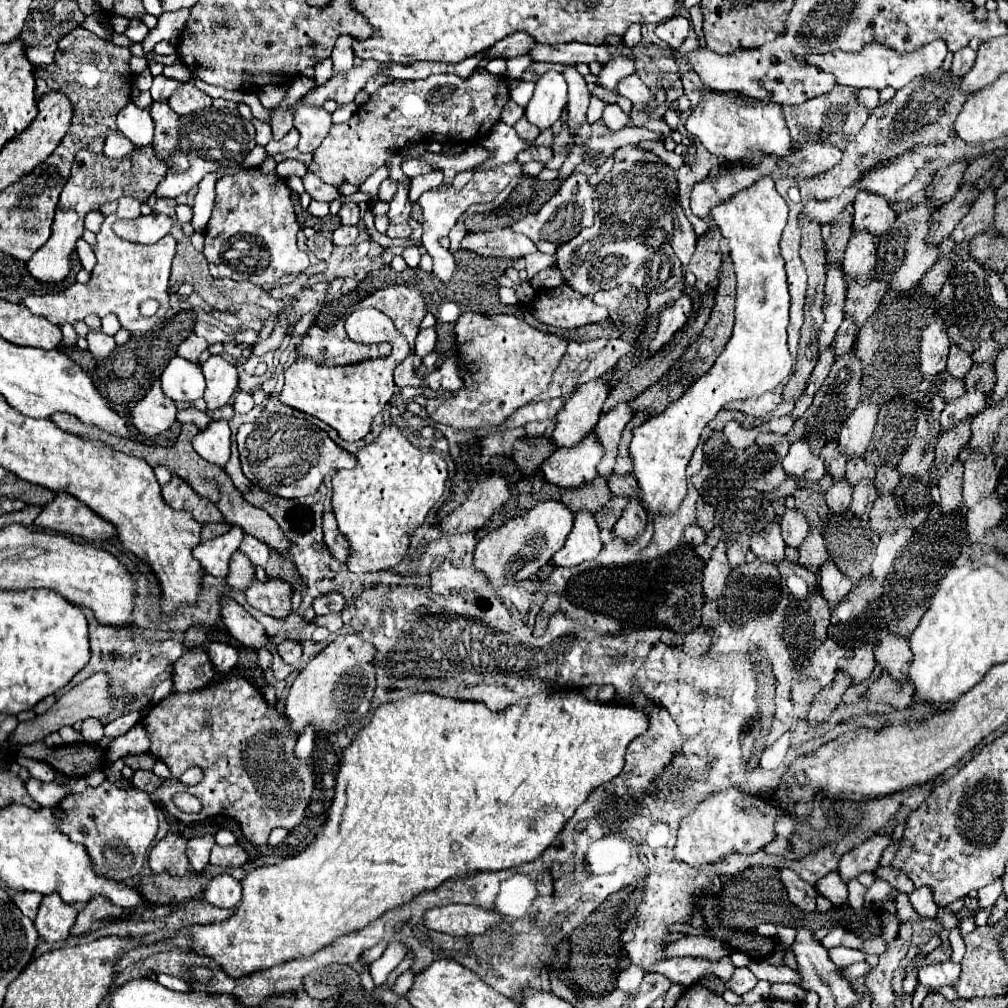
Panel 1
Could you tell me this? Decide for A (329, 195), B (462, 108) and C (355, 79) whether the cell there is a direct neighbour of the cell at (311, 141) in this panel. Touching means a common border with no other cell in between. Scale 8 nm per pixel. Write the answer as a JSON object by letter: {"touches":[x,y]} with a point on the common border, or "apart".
{"A":"apart","B":{"touches":[324,138]},"C":{"touches":[309,104]}}

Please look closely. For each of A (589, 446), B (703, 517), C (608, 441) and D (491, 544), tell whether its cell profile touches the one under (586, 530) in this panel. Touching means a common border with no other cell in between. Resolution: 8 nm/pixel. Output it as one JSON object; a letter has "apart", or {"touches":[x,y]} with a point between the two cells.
{"A":"apart","B":"apart","C":"apart","D":{"touches":[565,539]}}

